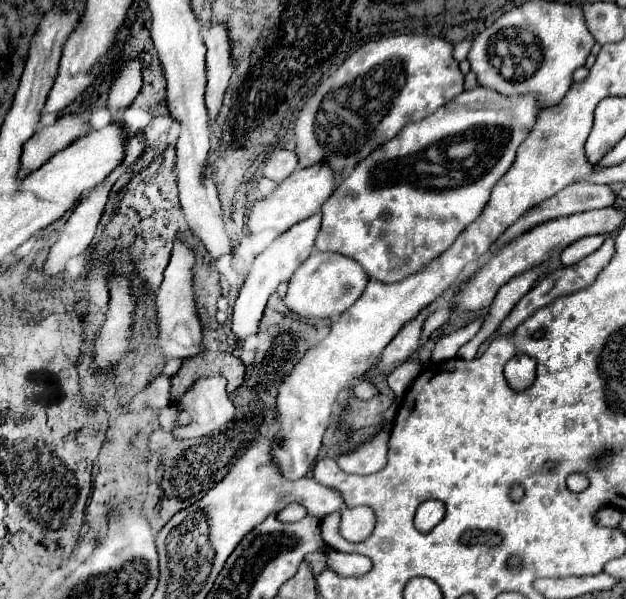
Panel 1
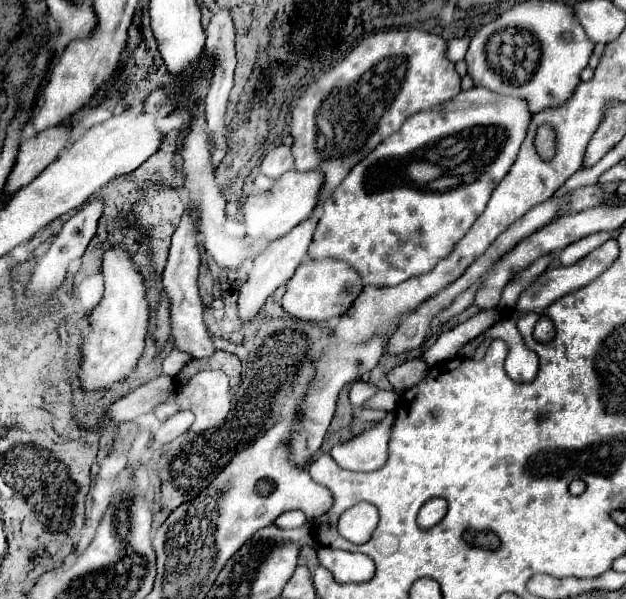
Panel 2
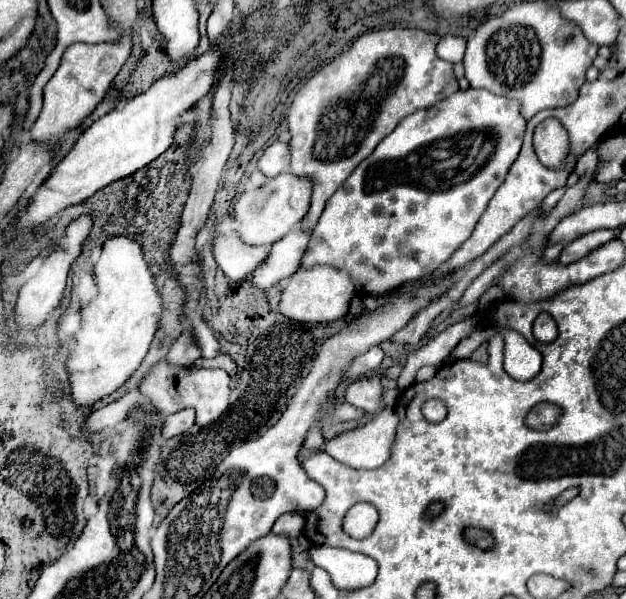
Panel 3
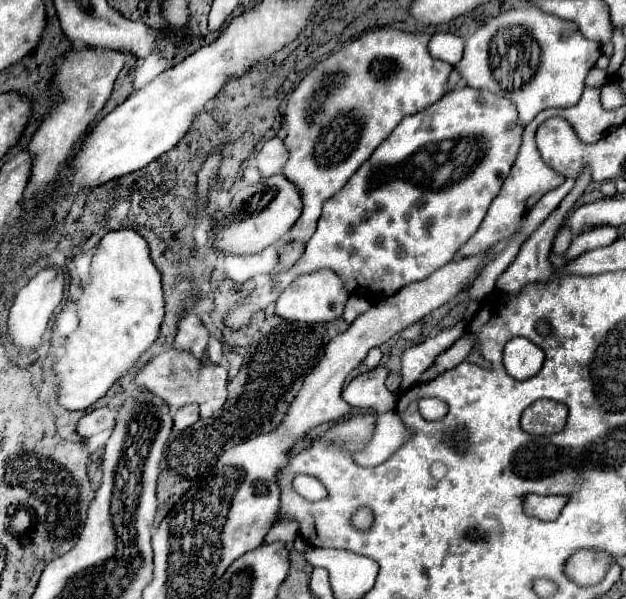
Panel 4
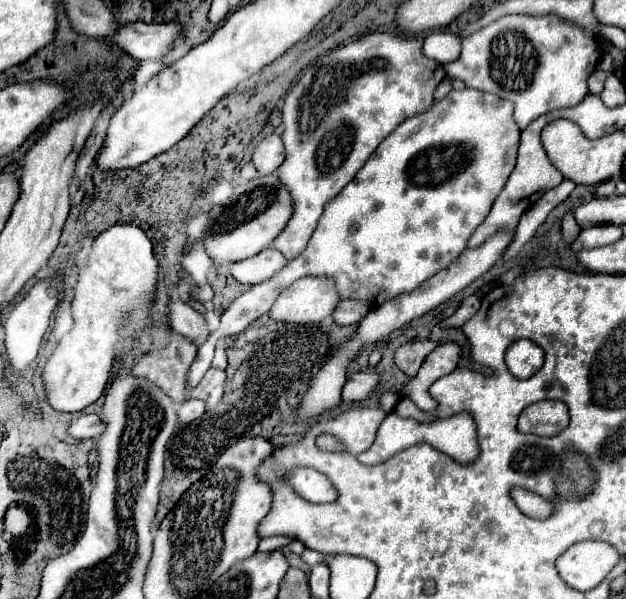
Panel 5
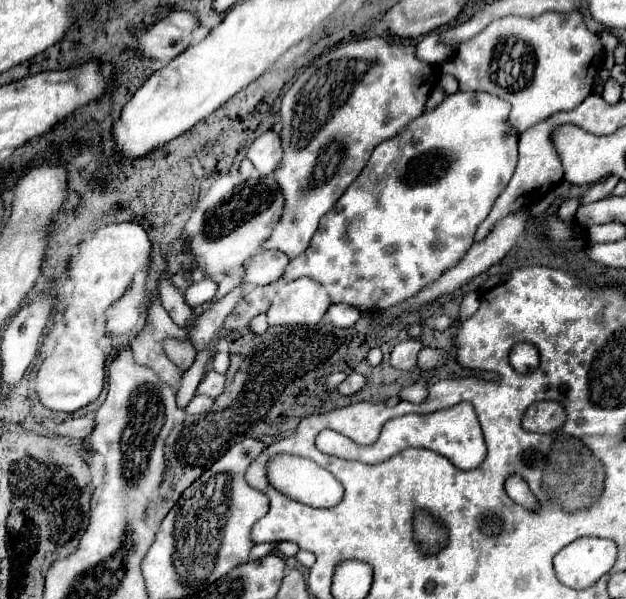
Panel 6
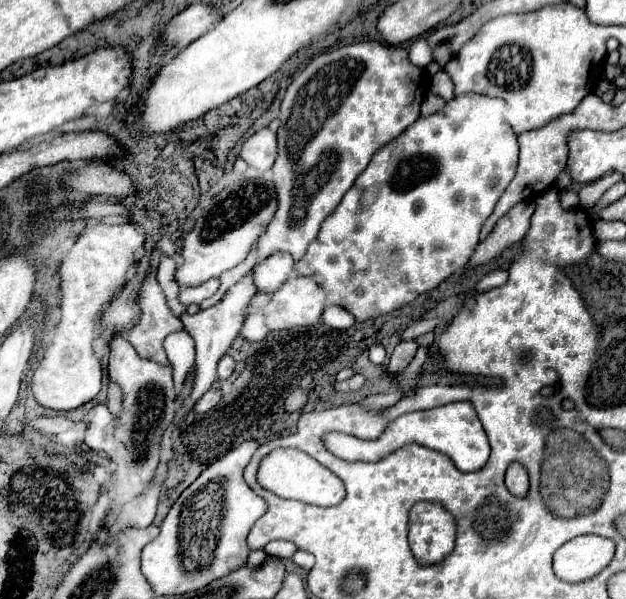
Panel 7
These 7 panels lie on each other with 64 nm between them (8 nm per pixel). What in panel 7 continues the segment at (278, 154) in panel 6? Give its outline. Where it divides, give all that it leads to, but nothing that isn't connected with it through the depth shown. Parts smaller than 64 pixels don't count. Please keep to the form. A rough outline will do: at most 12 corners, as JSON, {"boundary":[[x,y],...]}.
{"boundary":[[260,128],[240,148],[240,158],[260,172],[276,160],[276,134]]}

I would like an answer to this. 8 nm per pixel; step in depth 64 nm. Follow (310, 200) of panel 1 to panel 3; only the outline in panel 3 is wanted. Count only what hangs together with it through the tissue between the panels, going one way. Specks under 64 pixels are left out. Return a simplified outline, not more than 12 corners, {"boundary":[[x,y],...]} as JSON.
{"boundary":[[290,172],[236,196],[248,246],[270,246],[310,206],[310,182]]}

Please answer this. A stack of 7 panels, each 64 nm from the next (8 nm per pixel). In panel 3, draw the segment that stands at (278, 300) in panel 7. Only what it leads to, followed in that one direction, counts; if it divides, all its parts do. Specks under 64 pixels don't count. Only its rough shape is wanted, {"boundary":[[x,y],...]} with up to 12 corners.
{"boundary":[[332,266],[300,268],[278,312],[332,322],[348,312],[350,276]]}

